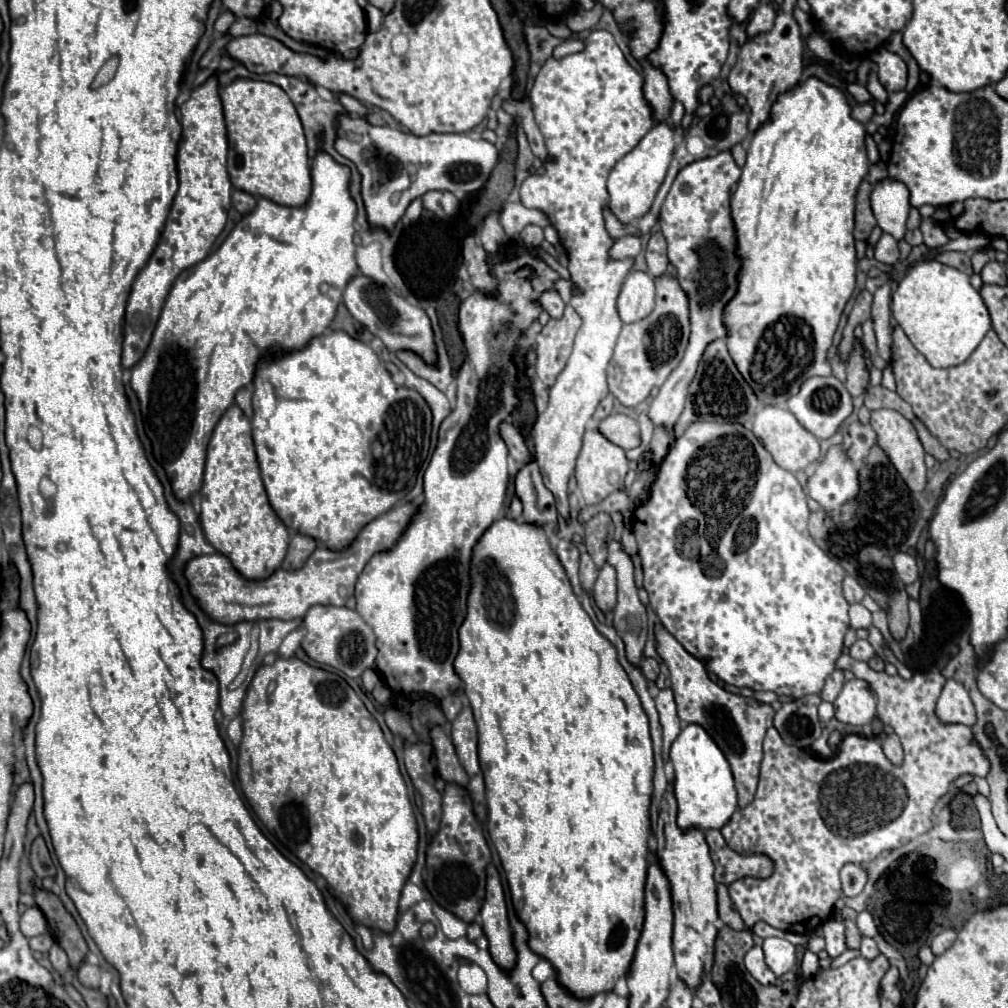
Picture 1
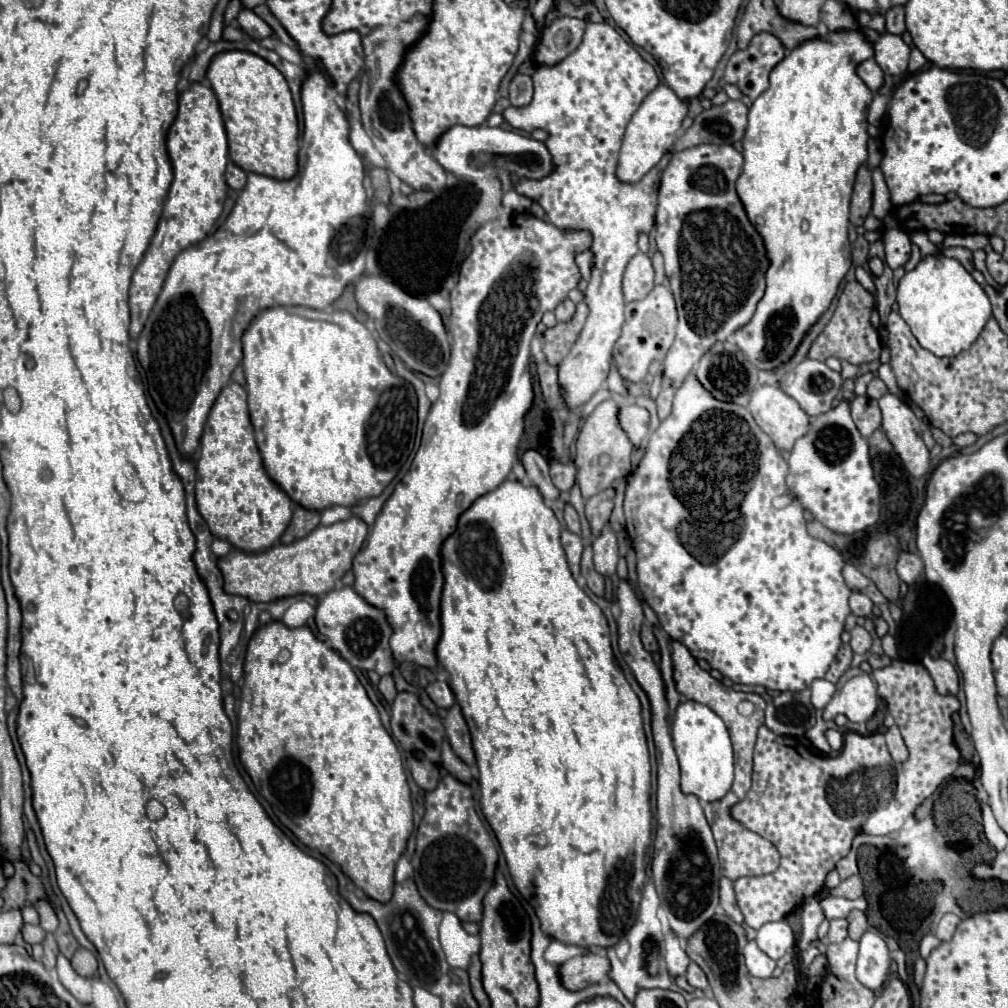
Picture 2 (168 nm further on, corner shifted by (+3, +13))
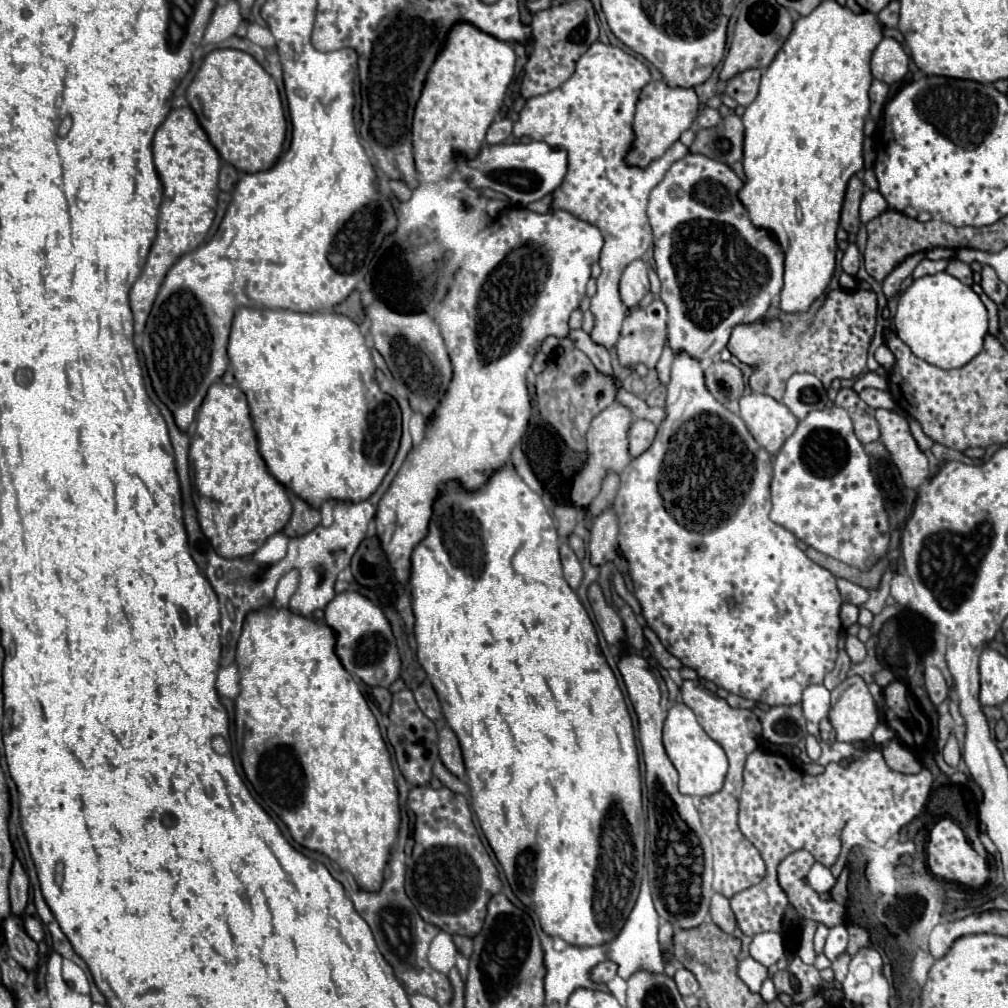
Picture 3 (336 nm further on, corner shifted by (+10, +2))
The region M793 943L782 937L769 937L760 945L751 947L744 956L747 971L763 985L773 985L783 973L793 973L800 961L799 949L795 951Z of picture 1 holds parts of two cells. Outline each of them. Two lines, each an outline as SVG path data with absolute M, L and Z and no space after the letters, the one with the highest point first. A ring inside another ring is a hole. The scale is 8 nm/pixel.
M769 937L763 941L765 963L778 978L783 979L783 973L793 973L793 967L798 967L800 951L795 951L795 946L782 937Z
M755 945L747 951L744 956L744 965L751 976L763 985L773 985L778 979L765 963L765 954L760 945Z

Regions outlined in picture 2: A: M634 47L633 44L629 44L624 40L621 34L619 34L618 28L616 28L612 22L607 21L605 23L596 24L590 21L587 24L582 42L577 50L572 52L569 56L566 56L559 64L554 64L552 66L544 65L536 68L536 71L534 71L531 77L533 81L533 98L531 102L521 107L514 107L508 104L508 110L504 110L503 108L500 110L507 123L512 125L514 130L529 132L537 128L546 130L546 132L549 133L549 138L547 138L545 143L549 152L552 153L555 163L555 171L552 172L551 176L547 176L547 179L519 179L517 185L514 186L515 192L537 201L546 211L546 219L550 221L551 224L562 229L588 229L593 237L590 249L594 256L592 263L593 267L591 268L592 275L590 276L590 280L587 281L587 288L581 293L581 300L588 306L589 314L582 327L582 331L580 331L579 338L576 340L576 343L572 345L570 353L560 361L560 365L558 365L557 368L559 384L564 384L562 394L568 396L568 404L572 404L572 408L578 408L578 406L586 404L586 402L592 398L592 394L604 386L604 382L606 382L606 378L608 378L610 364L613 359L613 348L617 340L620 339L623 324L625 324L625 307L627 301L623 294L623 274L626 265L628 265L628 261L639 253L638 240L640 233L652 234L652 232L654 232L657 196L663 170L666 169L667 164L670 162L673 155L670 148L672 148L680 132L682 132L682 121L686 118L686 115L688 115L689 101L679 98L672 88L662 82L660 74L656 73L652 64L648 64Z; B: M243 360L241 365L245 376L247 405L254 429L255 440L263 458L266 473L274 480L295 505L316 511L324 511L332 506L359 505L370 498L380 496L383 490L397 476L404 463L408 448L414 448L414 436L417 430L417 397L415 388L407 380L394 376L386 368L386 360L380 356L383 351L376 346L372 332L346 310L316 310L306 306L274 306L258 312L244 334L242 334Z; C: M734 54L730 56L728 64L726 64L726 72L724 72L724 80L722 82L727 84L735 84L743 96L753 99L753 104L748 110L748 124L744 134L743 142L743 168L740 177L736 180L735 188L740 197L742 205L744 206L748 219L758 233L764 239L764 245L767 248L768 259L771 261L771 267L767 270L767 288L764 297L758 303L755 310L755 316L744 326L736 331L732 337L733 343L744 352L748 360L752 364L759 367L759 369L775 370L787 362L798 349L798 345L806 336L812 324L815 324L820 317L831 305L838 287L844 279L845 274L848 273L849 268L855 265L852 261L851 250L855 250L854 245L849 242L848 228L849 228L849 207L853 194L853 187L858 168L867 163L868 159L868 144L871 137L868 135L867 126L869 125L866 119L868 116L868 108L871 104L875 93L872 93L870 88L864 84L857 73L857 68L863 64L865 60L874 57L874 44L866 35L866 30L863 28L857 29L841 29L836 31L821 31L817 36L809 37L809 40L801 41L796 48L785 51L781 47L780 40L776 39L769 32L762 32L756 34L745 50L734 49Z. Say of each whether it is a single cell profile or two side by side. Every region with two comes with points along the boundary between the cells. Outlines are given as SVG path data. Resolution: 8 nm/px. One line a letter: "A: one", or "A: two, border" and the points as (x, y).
A: two, border (661, 82), (643, 99), (625, 126), (616, 175), (622, 181), (637, 181), (669, 151)
B: one
C: two, border (786, 52), (768, 73), (768, 86), (753, 99)

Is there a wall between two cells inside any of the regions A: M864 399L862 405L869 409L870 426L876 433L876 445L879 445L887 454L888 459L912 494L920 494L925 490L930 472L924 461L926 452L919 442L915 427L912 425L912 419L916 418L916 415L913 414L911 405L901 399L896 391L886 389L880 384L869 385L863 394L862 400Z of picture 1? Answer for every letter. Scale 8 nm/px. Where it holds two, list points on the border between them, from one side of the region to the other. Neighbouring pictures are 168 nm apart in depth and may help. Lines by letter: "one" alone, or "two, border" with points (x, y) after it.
A: two, border (869, 411), (888, 407), (900, 412), (911, 420)

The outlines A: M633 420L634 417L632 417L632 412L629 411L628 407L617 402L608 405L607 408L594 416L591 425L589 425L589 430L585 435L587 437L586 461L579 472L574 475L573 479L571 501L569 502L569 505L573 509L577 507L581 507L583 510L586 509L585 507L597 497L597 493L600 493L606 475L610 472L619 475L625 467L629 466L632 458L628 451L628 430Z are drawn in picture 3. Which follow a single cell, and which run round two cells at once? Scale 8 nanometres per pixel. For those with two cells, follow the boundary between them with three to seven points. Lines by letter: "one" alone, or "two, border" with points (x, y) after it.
A: one

